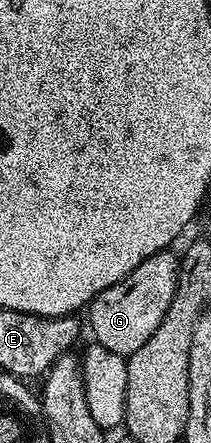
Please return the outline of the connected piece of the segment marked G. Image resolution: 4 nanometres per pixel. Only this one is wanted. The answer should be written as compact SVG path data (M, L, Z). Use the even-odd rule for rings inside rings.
M173 250L157 251L148 257L128 277L124 277L116 285L104 289L90 302L90 331L94 334L93 342L104 349L112 349L112 353L129 357L156 333L160 321L164 321L164 313L168 313L168 305L172 305L172 297L176 293L178 280L178 264L180 262Z

